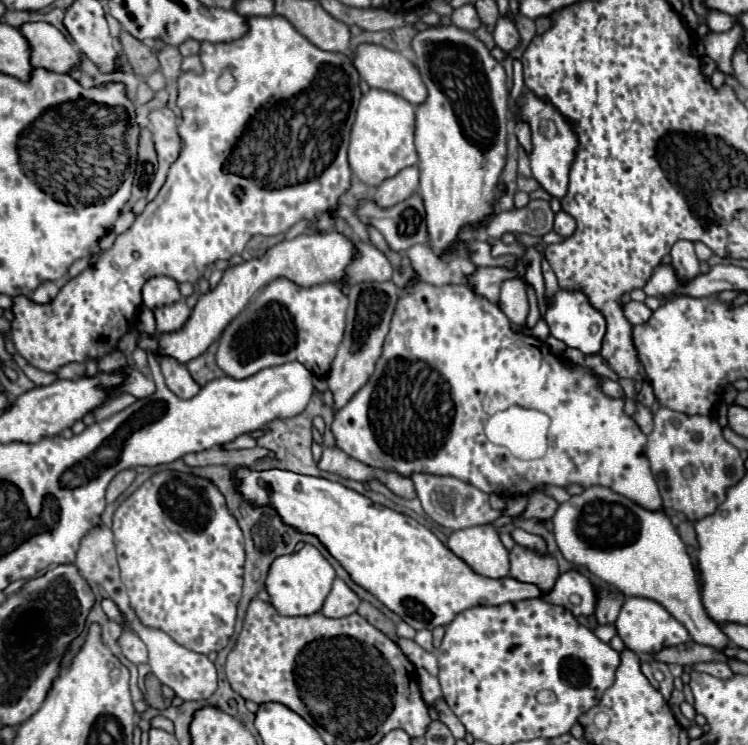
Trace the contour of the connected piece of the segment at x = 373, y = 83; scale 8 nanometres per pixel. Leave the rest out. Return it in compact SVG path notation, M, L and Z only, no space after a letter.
M362 43L354 51L352 65L356 67L360 79L364 79L370 87L392 91L392 93L404 97L406 101L410 101L412 105L420 105L420 101L424 101L424 97L426 97L426 89L424 89L424 83L420 81L420 73L416 73L416 67L412 65L412 61L408 61L404 55L400 55L396 51L390 51L382 45L374 45L374 43Z

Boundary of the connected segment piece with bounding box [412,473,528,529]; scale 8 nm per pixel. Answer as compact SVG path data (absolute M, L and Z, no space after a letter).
M414 473L412 483L416 489L418 499L422 501L422 509L430 519L434 519L438 525L448 527L448 529L464 529L472 525L486 525L494 523L498 517L508 515L508 517L518 517L524 511L524 503L528 503L528 497L516 495L512 503L506 505L504 511L494 511L488 505L488 495L480 493L474 485L468 485L460 479L454 477L436 477L436 475L426 475L426 473Z

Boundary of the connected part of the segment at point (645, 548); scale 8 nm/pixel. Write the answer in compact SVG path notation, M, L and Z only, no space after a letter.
M596 485L562 503L552 521L556 543L566 561L584 567L626 597L658 601L688 629L696 643L720 651L730 645L728 635L704 613L692 559L664 511L644 509L628 497Z

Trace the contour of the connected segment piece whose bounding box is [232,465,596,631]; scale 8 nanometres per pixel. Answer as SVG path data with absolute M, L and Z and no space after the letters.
M234 467L232 479L238 479L238 493L254 507L272 507L284 525L298 533L318 537L328 553L348 571L350 579L372 593L392 613L416 631L448 625L458 613L476 605L502 605L522 599L546 599L580 615L592 615L596 605L596 587L578 571L562 573L548 595L540 595L536 585L520 583L512 577L488 579L474 573L458 559L430 529L416 519L356 493L336 481L292 473L286 469L256 471Z

